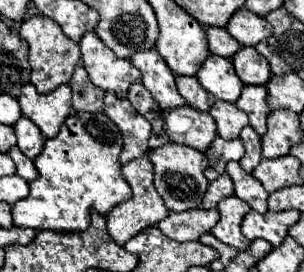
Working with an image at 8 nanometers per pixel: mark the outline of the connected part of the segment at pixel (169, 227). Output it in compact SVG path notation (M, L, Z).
M190 209L190 211L180 211L180 213L170 211L168 217L158 223L158 229L176 241L196 241L202 233L210 231L218 223L218 219L220 219L218 209L210 209L210 211L208 209Z

